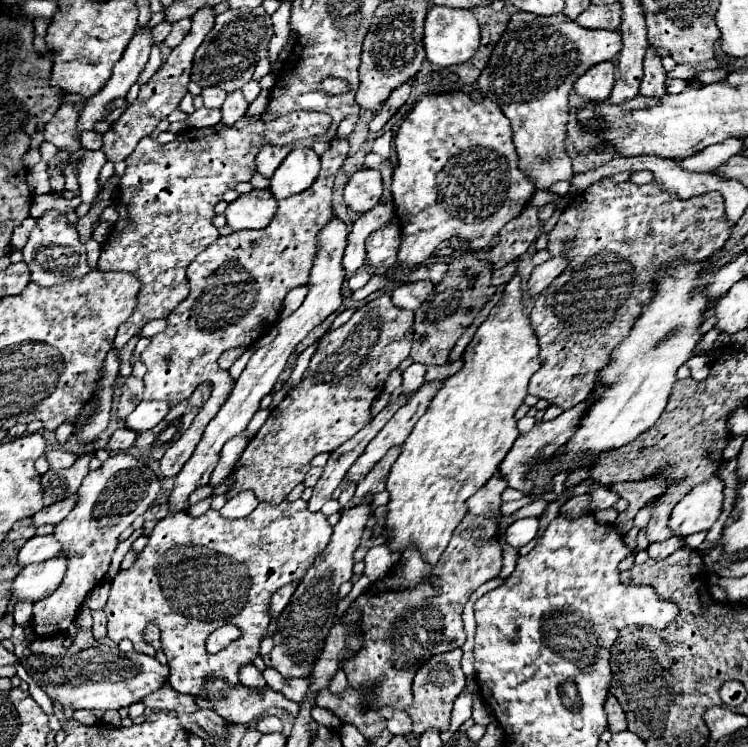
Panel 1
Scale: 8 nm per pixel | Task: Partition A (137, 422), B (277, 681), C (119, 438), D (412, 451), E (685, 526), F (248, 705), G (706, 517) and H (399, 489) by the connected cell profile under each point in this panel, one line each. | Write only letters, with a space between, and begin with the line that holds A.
A
B
C
D H
E G
F

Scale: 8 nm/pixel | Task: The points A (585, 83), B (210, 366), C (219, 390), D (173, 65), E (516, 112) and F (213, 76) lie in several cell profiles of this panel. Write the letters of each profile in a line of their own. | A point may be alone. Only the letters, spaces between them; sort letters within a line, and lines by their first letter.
A
B C
D
E
F

